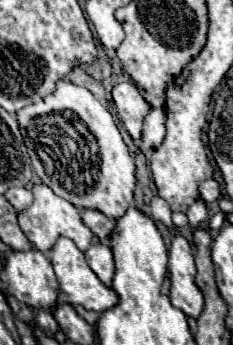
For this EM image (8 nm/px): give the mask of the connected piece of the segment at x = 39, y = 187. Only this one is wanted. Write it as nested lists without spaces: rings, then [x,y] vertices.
[[[37,183],[31,187],[31,193],[33,193],[33,203],[29,209],[21,211],[19,213],[19,227],[21,231],[25,233],[25,237],[33,243],[33,247],[37,247],[39,251],[47,253],[53,243],[57,241],[59,235],[65,235],[69,237],[71,241],[75,241],[75,245],[81,249],[81,251],[87,251],[89,245],[93,243],[93,233],[83,225],[81,217],[79,217],[79,211],[75,209],[75,205],[71,205],[69,201],[57,197],[49,187],[45,187],[43,183]]]

